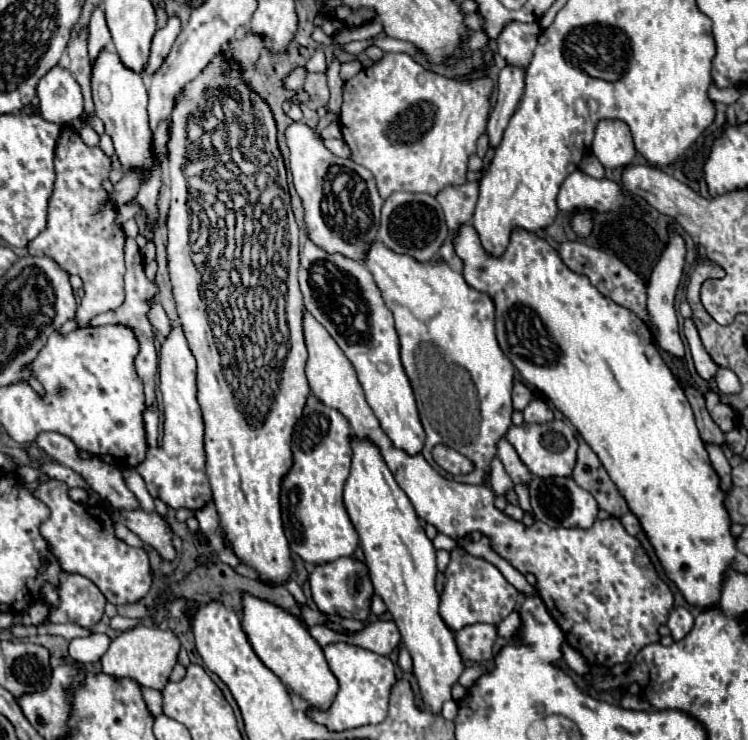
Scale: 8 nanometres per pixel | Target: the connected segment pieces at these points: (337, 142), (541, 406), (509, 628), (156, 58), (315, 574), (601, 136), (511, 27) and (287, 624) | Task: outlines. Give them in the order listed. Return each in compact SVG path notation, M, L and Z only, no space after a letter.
M343 139L324 140L324 144L336 156L348 158L351 154L349 147L345 144Z
M531 400L529 406L523 410L523 416L525 416L525 422L551 422L553 420L553 412L551 408L547 406L545 400Z
M511 612L503 622L497 624L497 634L509 640L509 638L515 638L517 628L519 628L519 614L517 612Z
M169 16L167 26L163 30L157 30L155 36L153 36L151 56L149 56L145 74L153 74L163 64L163 60L167 58L167 54L169 54L169 50L171 50L179 32L181 32L181 20L177 16Z
M355 556L315 566L315 570L309 574L309 586L311 586L311 598L323 614L329 616L339 614L341 618L357 618L357 620L369 618L371 614L371 600L375 594L373 582L367 564L357 560Z
M601 120L595 126L593 154L605 168L619 168L631 164L635 156L635 146L629 126L621 120Z
M509 22L503 26L497 38L497 50L509 64L527 66L533 58L539 34L541 34L539 24Z
M243 594L241 604L243 604L241 626L259 660L269 670L273 670L285 686L289 686L295 694L299 694L307 706L327 710L339 690L339 684L325 662L321 646L311 638L311 634L299 622L299 618L293 616L289 610L269 600L257 598L253 594Z

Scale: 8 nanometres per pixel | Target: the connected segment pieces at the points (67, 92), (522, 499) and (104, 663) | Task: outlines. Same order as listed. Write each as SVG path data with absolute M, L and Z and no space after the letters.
M51 68L37 86L39 114L47 122L65 124L83 114L81 88L69 70Z
M517 484L515 486L515 494L519 498L519 506L525 510L525 512L531 512L531 506L529 506L529 488L527 484Z
M137 626L137 628L125 630L119 638L111 642L109 650L101 656L101 668L109 676L137 680L141 686L163 690L177 662L177 652L179 652L179 640L171 630Z

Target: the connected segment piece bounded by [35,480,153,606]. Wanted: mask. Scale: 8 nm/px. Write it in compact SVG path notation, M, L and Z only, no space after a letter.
M43 482L37 488L35 496L51 508L49 520L41 524L41 534L49 542L51 552L57 556L63 570L79 572L85 578L93 580L95 586L105 594L107 602L115 606L133 604L147 596L153 576L149 556L143 548L127 546L115 536L115 526L111 520L105 524L89 510L89 506L71 500L69 486L65 486L65 482Z

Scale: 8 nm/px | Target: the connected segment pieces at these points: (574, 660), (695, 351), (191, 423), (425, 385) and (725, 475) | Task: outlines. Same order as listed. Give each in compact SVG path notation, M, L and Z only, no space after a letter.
M563 644L563 660L565 660L567 668L577 674L585 674L589 670L589 664L585 662L585 658L579 652L575 652L569 644Z
M685 320L685 328L683 328L683 332L685 332L685 336L687 336L687 342L689 342L691 356L693 356L693 360L695 360L695 368L697 368L697 372L699 372L705 380L709 380L711 376L715 376L715 372L717 372L719 366L711 360L711 356L709 356L707 350L703 348L701 338L699 338L699 334L697 334L697 328L695 328L693 320Z
M171 324L171 332L161 344L159 356L159 390L165 406L165 436L161 448L149 448L147 458L137 466L151 496L159 496L167 506L199 510L211 502L211 486L205 474L203 450L203 418L197 404L195 388L195 358L187 346L179 324Z
M379 242L371 246L365 266L371 270L395 318L401 360L427 434L423 458L441 476L451 478L431 456L433 446L451 446L473 462L473 472L453 478L461 484L483 484L491 472L491 460L497 456L497 442L507 434L513 414L513 364L497 344L491 298L473 290L463 274L453 272L445 262L423 264L411 256L395 254Z
M707 444L707 452L709 452L709 458L711 458L713 468L717 470L719 478L721 478L721 488L723 488L723 490L729 490L729 482L731 482L731 478L729 478L729 474L731 474L731 466L729 466L729 462L727 462L723 450L721 450L719 446Z

